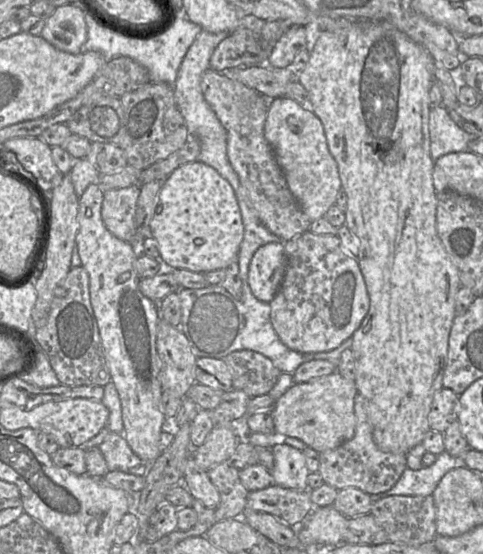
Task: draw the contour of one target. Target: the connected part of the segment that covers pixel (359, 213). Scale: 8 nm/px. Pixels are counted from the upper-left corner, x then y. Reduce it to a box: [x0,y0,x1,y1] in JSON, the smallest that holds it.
[272,21,462,453]

